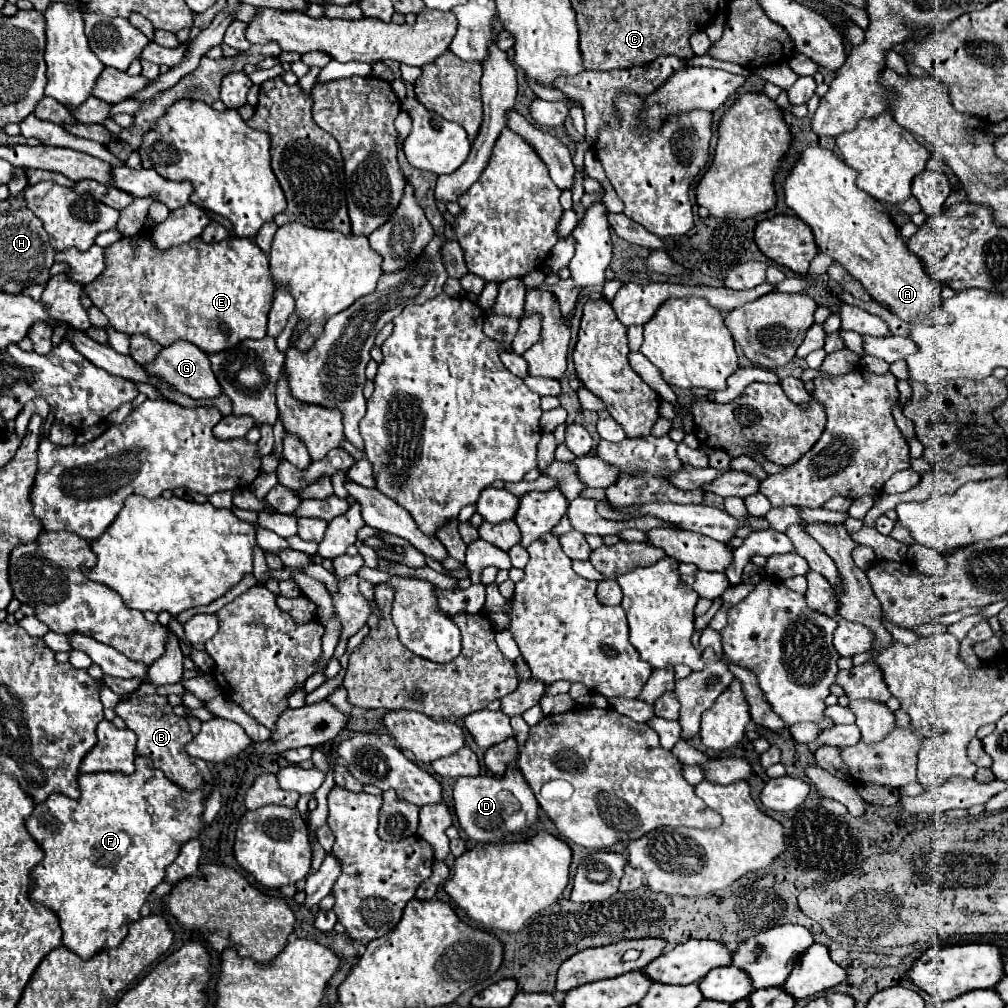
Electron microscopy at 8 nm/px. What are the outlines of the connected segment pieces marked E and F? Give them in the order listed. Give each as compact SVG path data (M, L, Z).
M144 233L142 239L140 239L140 247L136 249L136 255L134 255L134 247L130 245L128 237L122 237L118 243L110 245L106 249L106 271L102 271L102 275L94 283L84 285L84 291L88 293L92 303L108 317L110 325L114 325L116 331L126 333L126 335L138 335L138 333L146 335L146 337L154 339L156 343L160 343L162 347L168 347L174 341L182 339L182 341L188 341L188 343L200 347L204 353L222 353L226 349L236 347L238 343L242 343L246 339L262 339L262 337L266 337L266 321L268 321L268 313L270 313L270 307L272 307L272 301L274 301L274 285L272 285L272 279L270 279L270 273L268 273L268 257L262 253L260 247L256 247L254 241L230 237L230 239L220 241L220 243L204 243L202 237L194 237L192 241L182 243L178 247L172 247L170 251L150 253L148 255L148 239L150 239L148 233Z
M136 757L136 771L132 775L86 773L78 777L78 787L78 799L50 795L46 805L36 807L30 819L26 819L26 829L46 855L30 873L32 901L48 907L60 919L62 945L78 957L90 959L96 953L122 943L128 925L140 917L140 907L164 879L164 869L174 861L180 845L194 837L194 833L200 833L204 797L200 791L186 793L178 789L162 771L150 767L150 759L142 757Z

